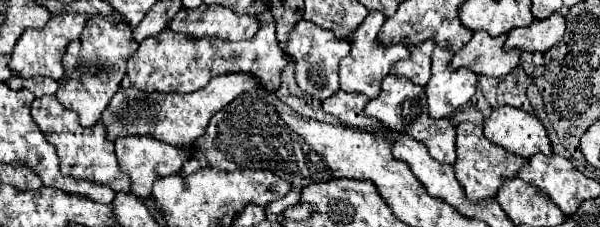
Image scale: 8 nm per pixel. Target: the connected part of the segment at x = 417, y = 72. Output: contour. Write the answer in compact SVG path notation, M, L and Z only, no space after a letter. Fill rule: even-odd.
M431 40L417 44L411 50L411 56L407 60L401 60L401 62L395 64L395 68L391 68L391 74L405 76L415 84L425 86L429 82L429 76L431 76L433 46L435 46L435 42L431 42Z

